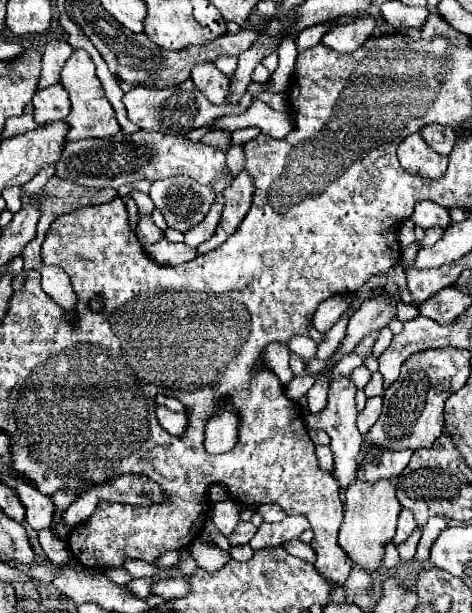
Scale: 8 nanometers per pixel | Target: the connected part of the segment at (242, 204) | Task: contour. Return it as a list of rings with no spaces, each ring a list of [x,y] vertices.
[[[240,171],[234,183],[226,189],[226,195],[224,195],[226,203],[224,203],[222,219],[216,227],[216,233],[196,249],[196,255],[204,255],[220,247],[238,229],[238,225],[242,223],[242,219],[246,217],[252,205],[252,195],[254,195],[254,181],[250,175],[246,175],[246,171]]]

